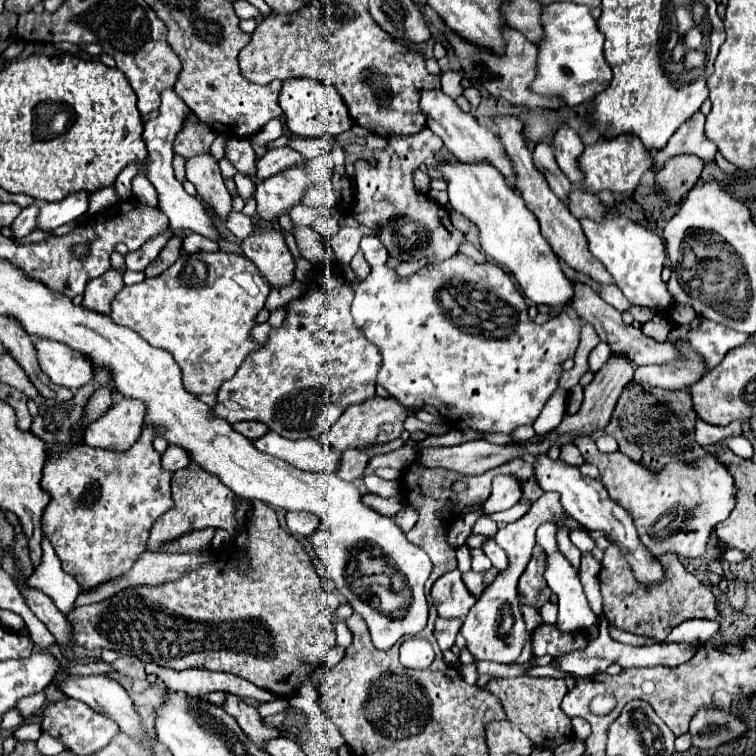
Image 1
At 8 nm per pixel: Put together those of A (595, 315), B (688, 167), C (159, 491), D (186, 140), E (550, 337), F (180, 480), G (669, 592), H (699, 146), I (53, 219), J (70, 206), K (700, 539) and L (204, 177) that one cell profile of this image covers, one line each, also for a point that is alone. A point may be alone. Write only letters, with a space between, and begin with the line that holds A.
A
B
C
D
E
F
G
H
I J
K
L

